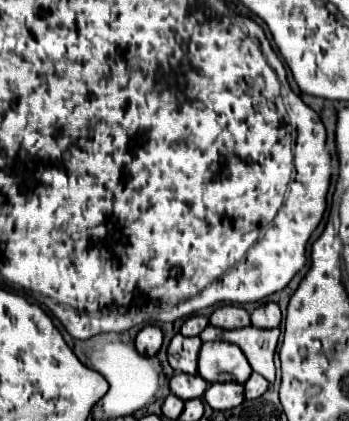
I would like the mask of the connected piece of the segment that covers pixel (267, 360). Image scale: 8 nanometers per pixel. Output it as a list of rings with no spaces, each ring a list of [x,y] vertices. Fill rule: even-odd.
[[[209,324],[199,334],[199,338],[203,342],[225,340],[225,342],[237,344],[243,350],[243,354],[247,356],[247,360],[255,372],[265,376],[269,382],[275,380],[273,356],[275,356],[275,348],[277,348],[277,340],[279,340],[279,328],[263,330],[263,328],[255,328],[255,326],[245,326],[245,328],[237,328],[237,330],[223,330],[223,328],[215,328]]]

